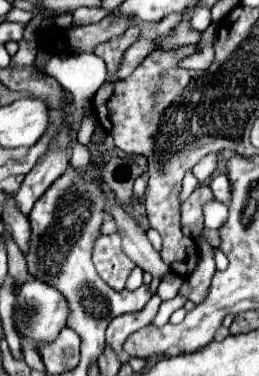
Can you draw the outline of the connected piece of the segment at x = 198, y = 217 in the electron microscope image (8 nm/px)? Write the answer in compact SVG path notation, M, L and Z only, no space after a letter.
M200 185L194 189L194 193L182 203L182 231L190 239L198 239L198 235L204 229L204 215L202 207L214 199L208 185Z

